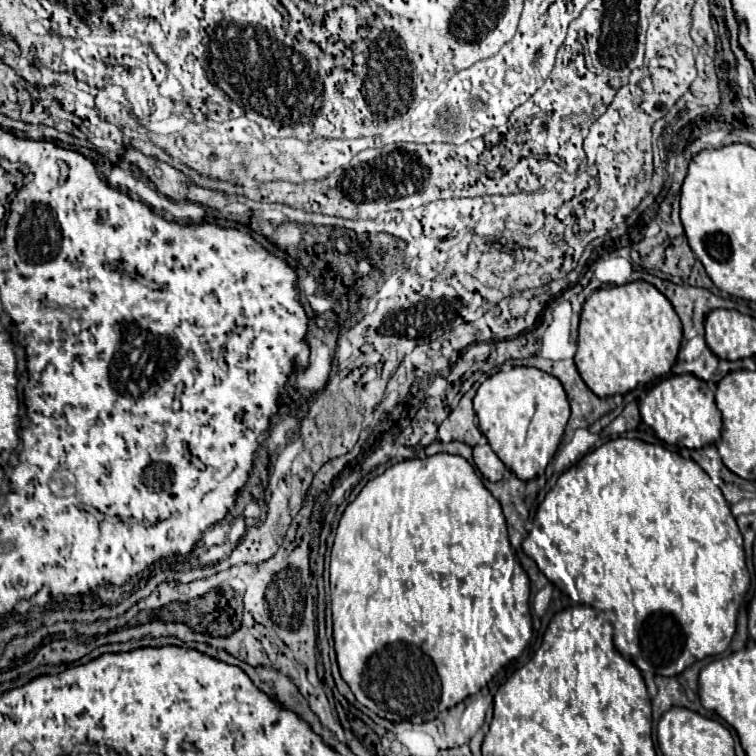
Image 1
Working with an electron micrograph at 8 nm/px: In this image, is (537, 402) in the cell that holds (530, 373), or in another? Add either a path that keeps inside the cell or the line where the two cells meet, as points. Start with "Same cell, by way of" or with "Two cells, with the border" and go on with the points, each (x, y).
Same cell, by way of (533, 388)

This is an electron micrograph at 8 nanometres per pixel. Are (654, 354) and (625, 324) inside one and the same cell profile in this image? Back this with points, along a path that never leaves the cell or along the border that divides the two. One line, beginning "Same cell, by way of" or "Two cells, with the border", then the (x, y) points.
Same cell, by way of (652, 338)

